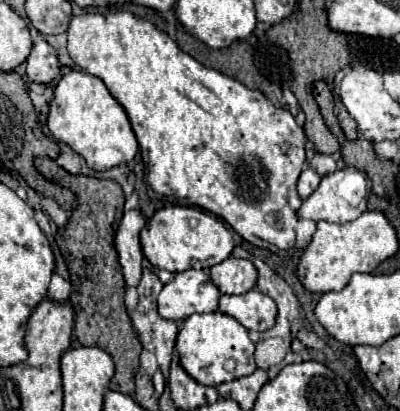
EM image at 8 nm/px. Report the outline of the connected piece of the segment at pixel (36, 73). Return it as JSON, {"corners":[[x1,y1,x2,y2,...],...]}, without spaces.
{"corners":[[46,41,34,43,34,47,26,59,26,77,30,81,46,85,46,83,54,81,58,77,58,73,60,73,60,65,58,65,56,51]]}

